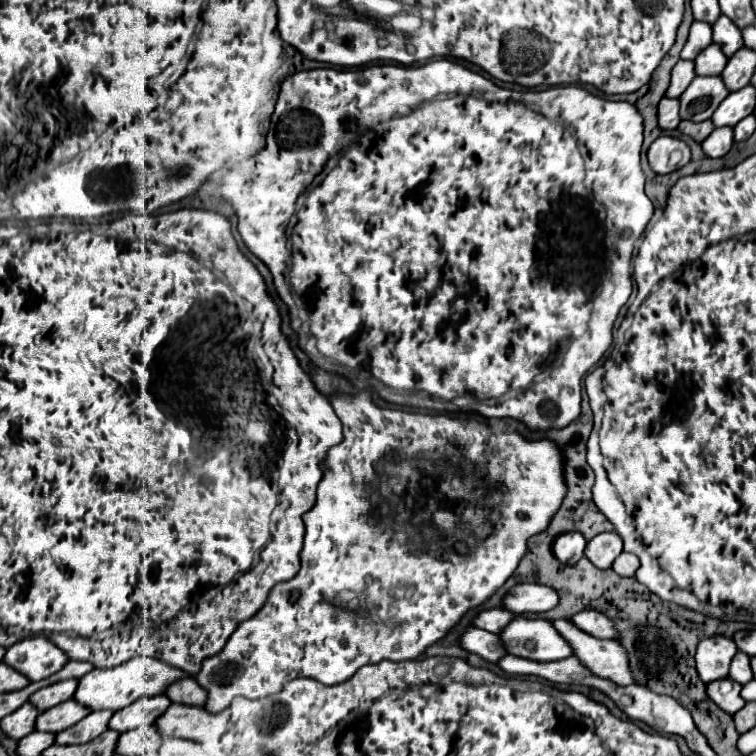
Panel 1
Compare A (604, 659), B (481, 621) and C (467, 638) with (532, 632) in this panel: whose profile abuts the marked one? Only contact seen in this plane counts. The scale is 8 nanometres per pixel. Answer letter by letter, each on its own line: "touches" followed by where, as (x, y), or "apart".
A: touches (562, 638)
B: touches (506, 624)
C: touches (502, 644)

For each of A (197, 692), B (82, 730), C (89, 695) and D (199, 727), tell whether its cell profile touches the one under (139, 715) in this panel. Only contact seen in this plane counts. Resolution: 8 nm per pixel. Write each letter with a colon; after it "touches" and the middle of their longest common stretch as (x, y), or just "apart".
A: touches (168, 698)
B: touches (108, 720)
C: touches (139, 699)
D: touches (164, 712)

